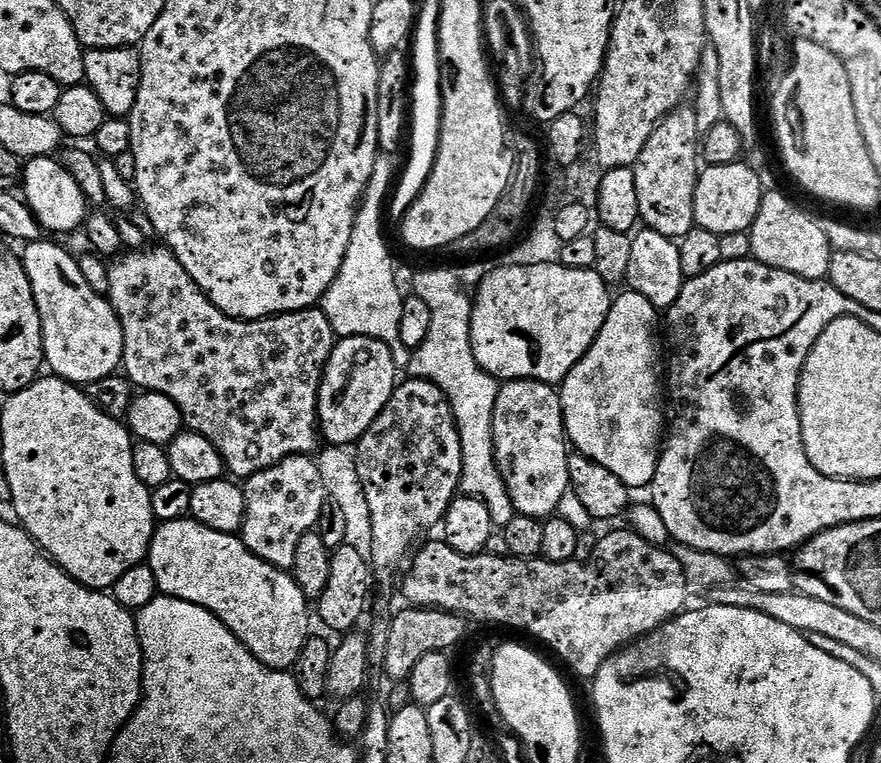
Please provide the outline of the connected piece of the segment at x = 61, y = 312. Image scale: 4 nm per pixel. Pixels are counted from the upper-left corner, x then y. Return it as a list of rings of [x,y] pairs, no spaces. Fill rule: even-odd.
[[[29,243],[25,247],[28,249],[22,252],[22,259],[25,269],[32,272],[30,280],[36,284],[33,290],[38,291],[38,297],[46,308],[46,328],[50,333],[50,339],[46,344],[47,363],[50,366],[52,363],[51,371],[61,380],[77,386],[88,386],[84,384],[95,386],[102,379],[115,377],[118,369],[123,365],[126,347],[124,328],[120,325],[115,310],[104,301],[105,297],[92,290],[86,278],[82,276],[77,257],[71,256],[66,249],[59,248],[56,244],[44,243]]]

